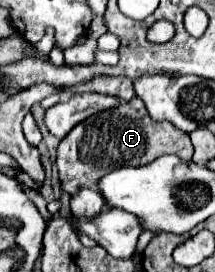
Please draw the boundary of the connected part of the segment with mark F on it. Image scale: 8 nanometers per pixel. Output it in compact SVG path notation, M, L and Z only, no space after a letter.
M141 98L121 102L119 106L93 114L77 124L57 146L59 180L65 192L75 194L81 186L95 190L95 182L119 166L145 166L163 154L177 154L191 160L193 146L189 134L175 128L171 122L155 122L149 118Z

